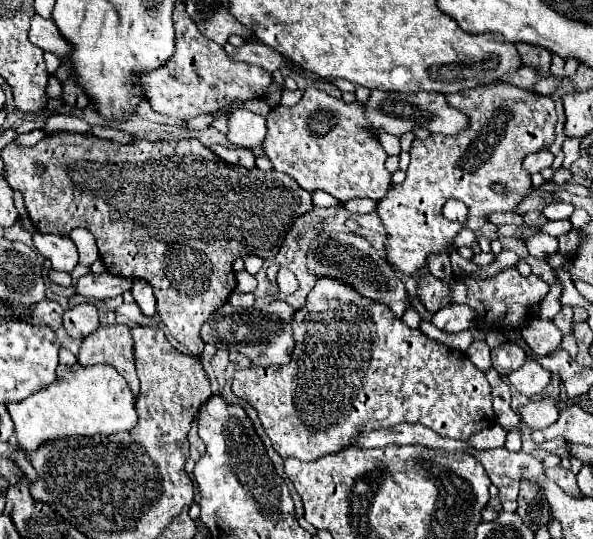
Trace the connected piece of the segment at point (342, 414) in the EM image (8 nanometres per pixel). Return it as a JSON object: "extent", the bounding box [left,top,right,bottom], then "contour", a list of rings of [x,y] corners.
{"extent":[232,276,496,460],"contour":[[[324,276],[324,278],[320,278],[316,282],[314,290],[306,298],[306,304],[294,316],[294,340],[296,340],[296,346],[294,346],[294,354],[292,354],[290,366],[280,366],[280,368],[270,368],[270,370],[260,370],[258,366],[250,366],[246,370],[236,372],[236,376],[232,380],[232,392],[238,398],[248,400],[258,410],[258,416],[260,416],[260,420],[264,424],[264,430],[266,430],[268,438],[272,440],[272,446],[276,448],[276,452],[282,458],[294,456],[298,460],[318,460],[324,454],[348,448],[350,440],[358,432],[364,432],[364,430],[372,432],[372,430],[390,428],[390,426],[404,424],[404,422],[408,422],[408,424],[422,424],[422,426],[434,430],[436,434],[440,434],[444,438],[454,438],[454,440],[468,440],[472,434],[476,434],[476,432],[480,432],[480,430],[484,430],[484,428],[488,428],[492,424],[496,424],[496,416],[492,412],[490,384],[488,384],[484,372],[478,370],[464,352],[452,350],[452,348],[448,348],[448,346],[444,346],[444,344],[428,338],[418,328],[408,328],[404,322],[396,322],[392,310],[386,304],[380,304],[380,302],[376,302],[372,298],[366,298],[366,296],[358,294],[352,286],[348,286],[342,280],[326,278]]]}

